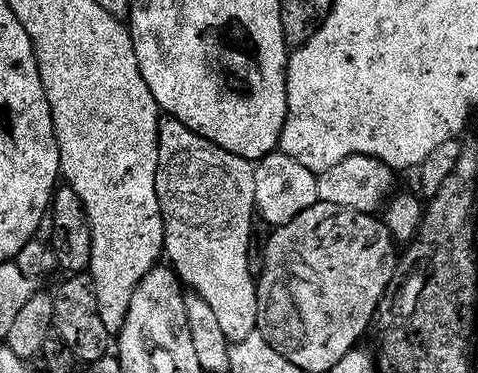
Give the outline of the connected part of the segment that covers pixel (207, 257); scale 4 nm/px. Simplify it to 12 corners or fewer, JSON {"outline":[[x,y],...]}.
{"outline":[[166,116],[165,257],[237,344],[258,330],[255,163]]}

